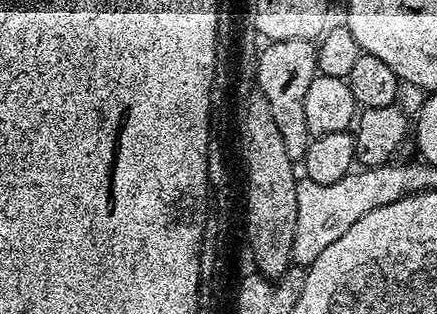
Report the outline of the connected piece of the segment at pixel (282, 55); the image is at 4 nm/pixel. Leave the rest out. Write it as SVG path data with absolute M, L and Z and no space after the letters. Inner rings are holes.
M269 41L260 48L255 59L258 69L255 72L256 90L267 97L275 125L279 128L279 137L287 145L287 153L294 161L304 160L309 148L310 134L307 129L307 116L303 110L303 101L307 98L307 89L319 73L317 69L317 43L307 41Z

